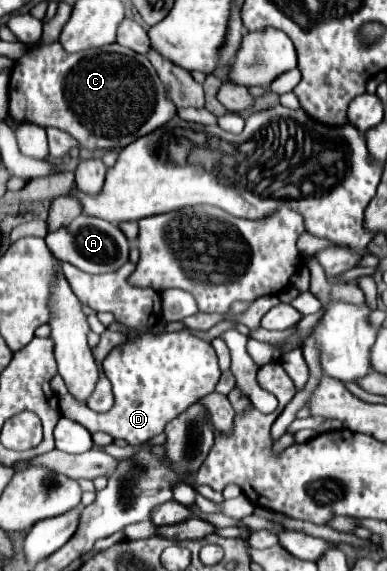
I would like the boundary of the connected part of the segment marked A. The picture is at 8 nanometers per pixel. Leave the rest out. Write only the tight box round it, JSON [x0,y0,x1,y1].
[45,214,129,274]

